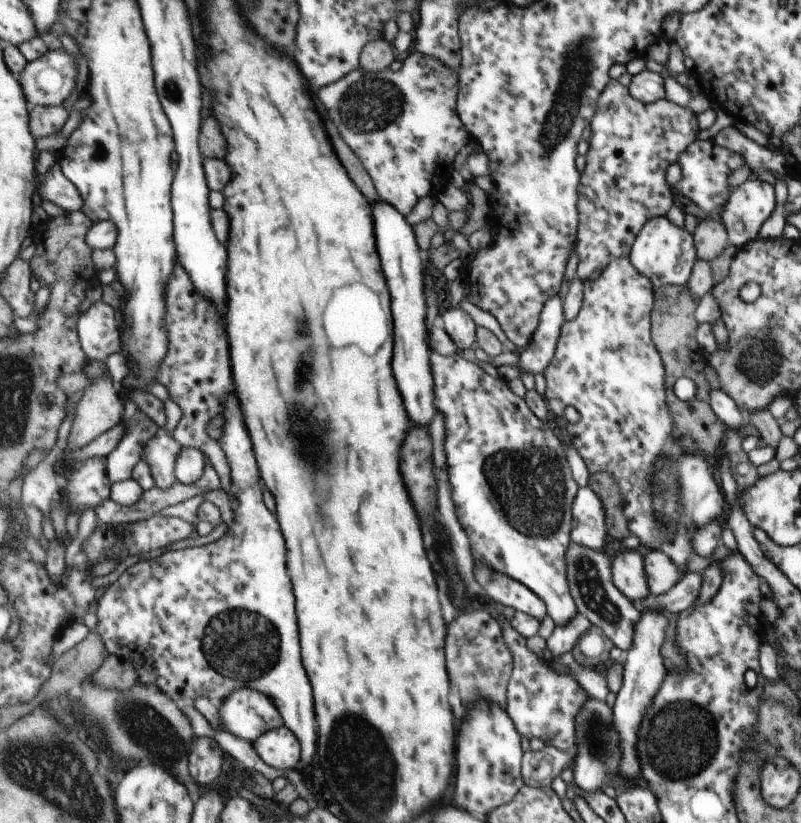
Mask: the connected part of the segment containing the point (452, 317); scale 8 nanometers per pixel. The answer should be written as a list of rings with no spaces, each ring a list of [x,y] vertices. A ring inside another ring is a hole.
[[[459,306],[449,308],[441,316],[441,326],[453,338],[453,344],[457,346],[457,352],[463,352],[465,348],[475,348],[477,326],[473,324],[473,320]]]

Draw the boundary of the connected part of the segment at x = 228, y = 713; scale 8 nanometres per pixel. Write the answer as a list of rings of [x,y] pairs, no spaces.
[[[239,690],[217,708],[225,732],[231,732],[251,744],[267,732],[287,726],[277,704],[257,690]]]

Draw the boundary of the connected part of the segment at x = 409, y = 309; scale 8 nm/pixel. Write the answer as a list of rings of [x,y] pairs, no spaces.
[[[387,202],[373,204],[373,216],[377,216],[377,248],[381,248],[381,264],[385,264],[385,276],[389,276],[389,288],[393,288],[393,316],[397,316],[397,360],[393,360],[393,372],[397,372],[397,384],[405,392],[405,408],[409,408],[409,420],[417,428],[427,428],[431,422],[433,388],[431,384],[431,352],[427,350],[427,294],[423,294],[423,264],[415,244],[415,232],[405,224],[401,212]]]

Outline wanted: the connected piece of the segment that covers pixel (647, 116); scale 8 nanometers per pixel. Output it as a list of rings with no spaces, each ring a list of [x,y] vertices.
[[[609,80],[607,88],[599,98],[597,114],[593,116],[589,150],[585,154],[585,168],[581,172],[581,186],[601,194],[583,194],[583,190],[577,192],[577,208],[581,208],[581,228],[577,228],[577,236],[581,236],[581,244],[577,244],[575,248],[575,274],[579,282],[587,282],[591,272],[595,270],[603,272],[613,260],[629,258],[633,242],[637,240],[637,234],[641,232],[643,224],[651,218],[665,218],[665,212],[671,210],[671,192],[663,172],[669,164],[679,160],[679,152],[685,152],[685,148],[695,142],[695,132],[699,132],[699,128],[695,116],[687,108],[673,104],[665,98],[653,104],[643,104],[631,96],[629,88],[621,86],[617,80]]]

